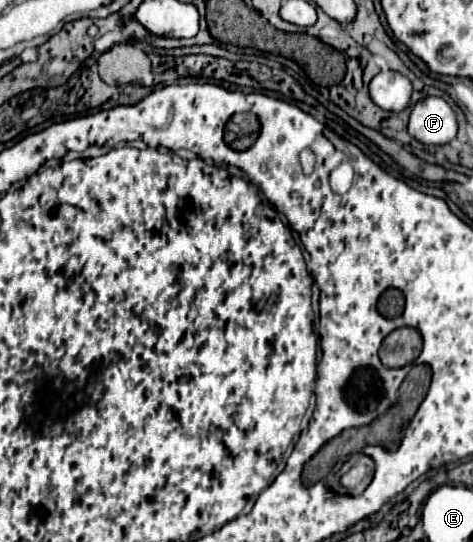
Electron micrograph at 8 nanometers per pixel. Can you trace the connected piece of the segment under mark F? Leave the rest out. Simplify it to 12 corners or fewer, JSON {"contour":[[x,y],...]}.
{"contour":[[438,96],[420,100],[408,132],[422,144],[456,138],[456,114]]}

